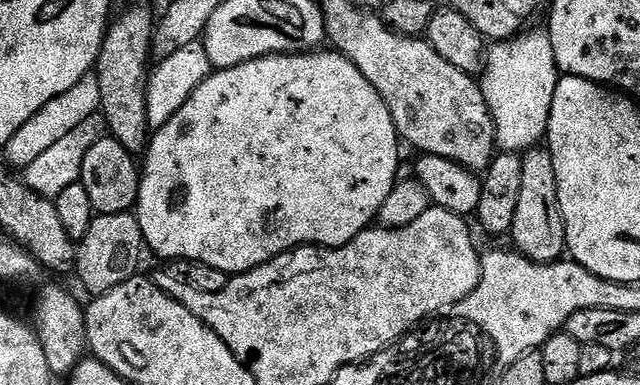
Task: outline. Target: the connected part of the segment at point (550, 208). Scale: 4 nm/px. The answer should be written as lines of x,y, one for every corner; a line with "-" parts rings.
536,147
522,154
521,163
521,195
517,202
517,215
513,215
513,227
510,240
515,240
514,248
527,257
530,261
539,261
542,265
549,265
564,256
567,248
565,223
561,215
561,207
557,199
557,171
553,171
553,159
546,148

